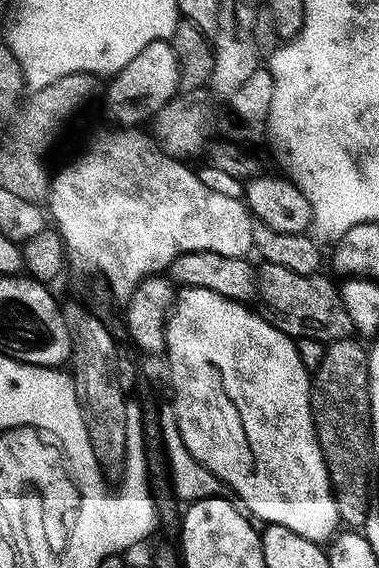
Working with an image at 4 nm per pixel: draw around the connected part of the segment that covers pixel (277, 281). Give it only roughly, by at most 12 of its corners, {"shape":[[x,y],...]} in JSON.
{"shape":[[263,263],[260,300],[291,338],[345,340],[337,283]]}

